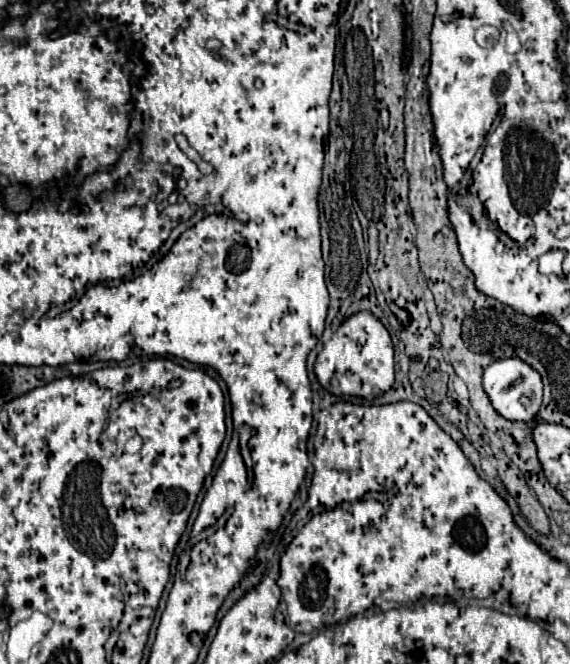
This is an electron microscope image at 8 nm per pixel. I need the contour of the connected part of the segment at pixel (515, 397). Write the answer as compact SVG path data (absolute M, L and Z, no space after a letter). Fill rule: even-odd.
M502 359L494 361L486 371L484 371L484 391L490 397L492 407L508 421L534 421L536 413L542 403L542 381L540 375L528 367L520 359Z

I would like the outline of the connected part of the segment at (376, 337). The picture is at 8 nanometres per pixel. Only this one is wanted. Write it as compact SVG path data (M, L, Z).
M368 311L352 315L336 331L336 335L330 339L330 343L326 343L324 349L318 353L314 371L316 371L316 377L318 377L320 385L332 395L338 395L338 397L362 397L364 401L372 401L372 399L380 397L382 393L386 393L394 385L394 347L392 347L392 339L390 339L386 327Z

